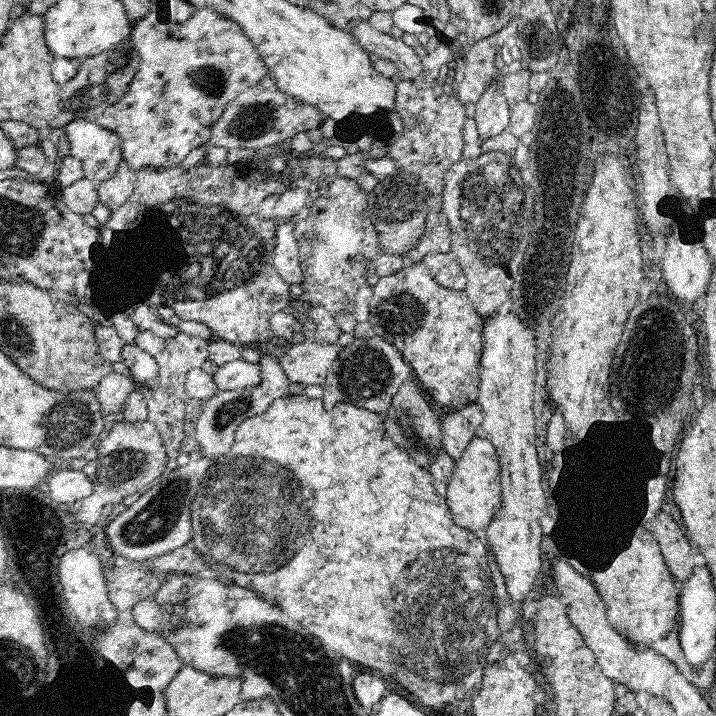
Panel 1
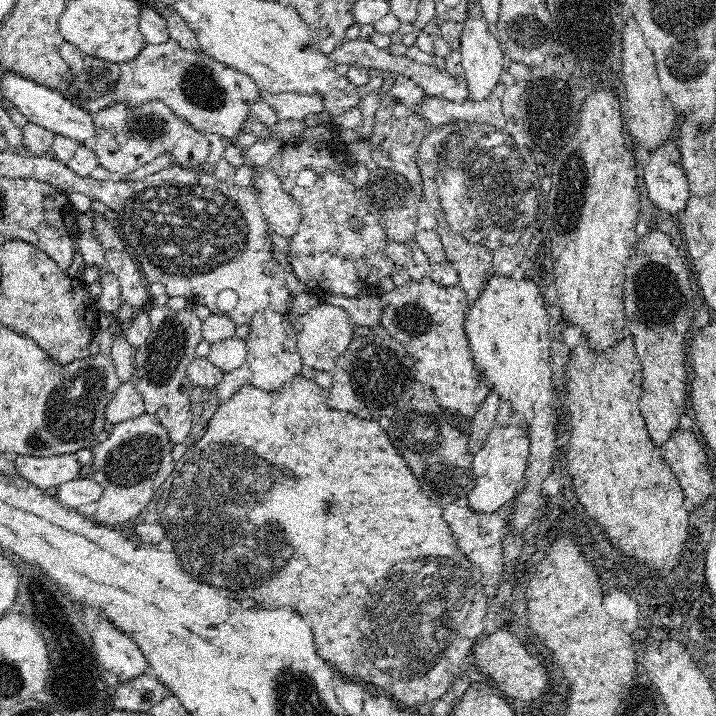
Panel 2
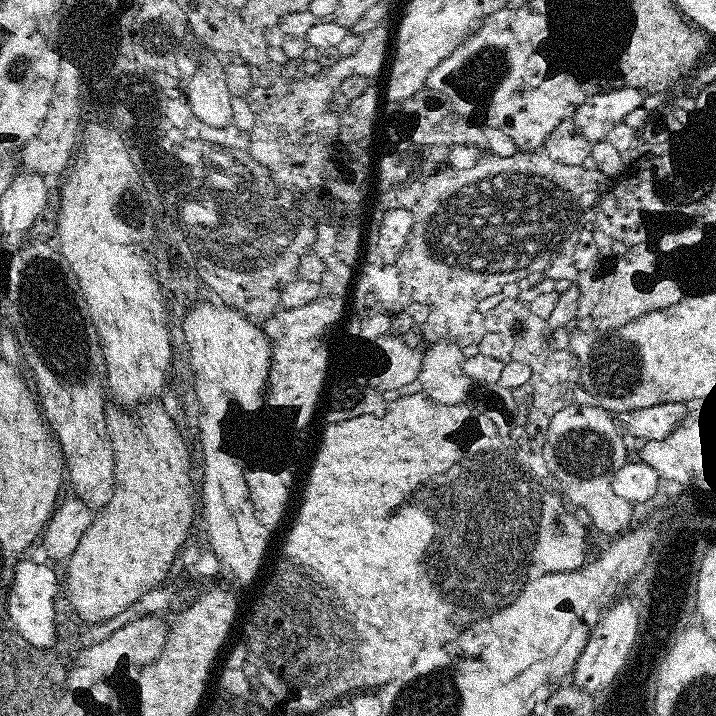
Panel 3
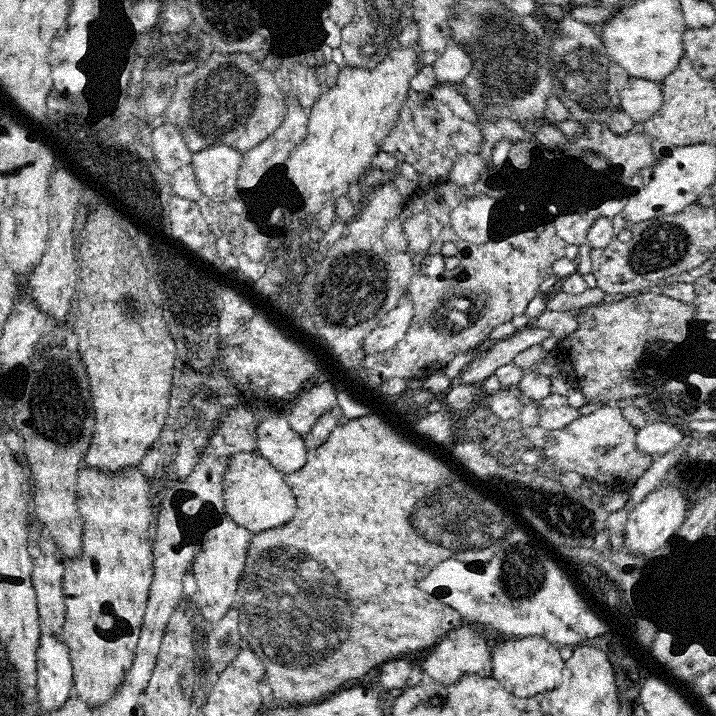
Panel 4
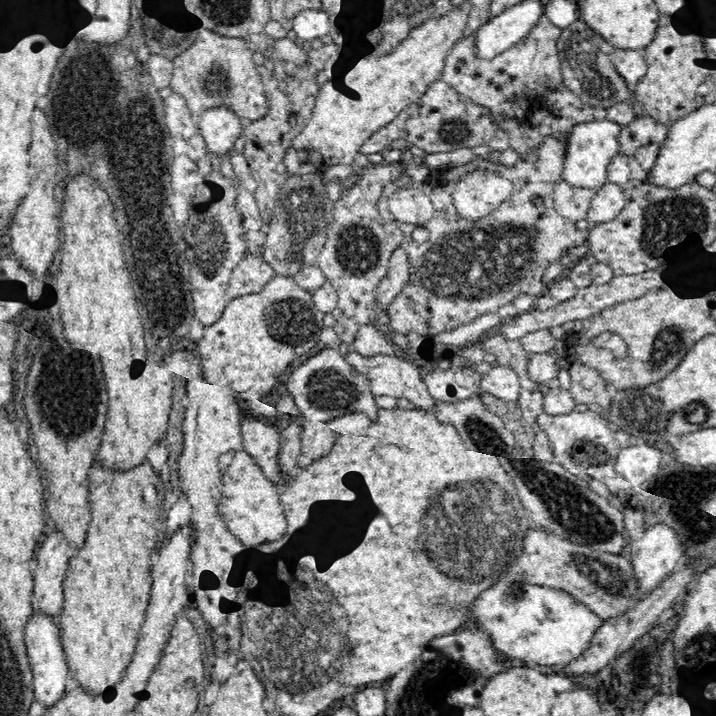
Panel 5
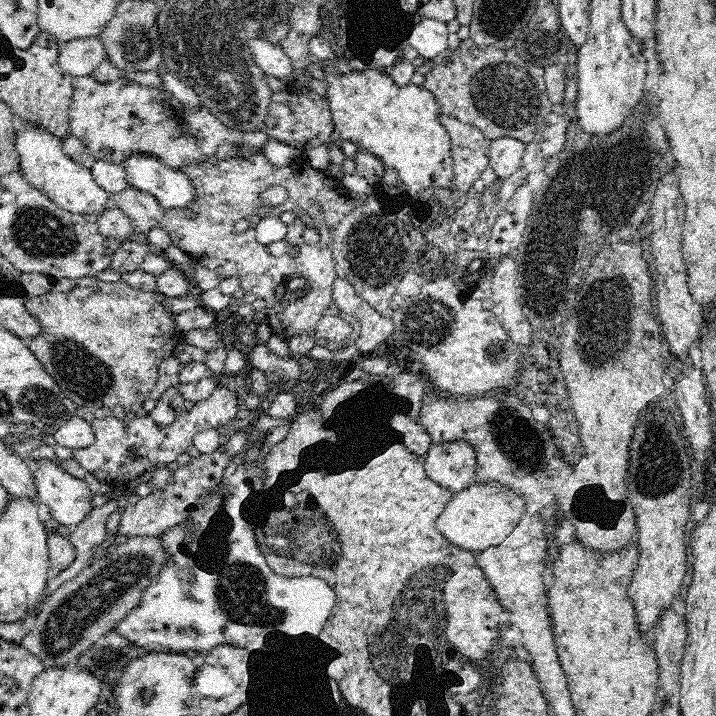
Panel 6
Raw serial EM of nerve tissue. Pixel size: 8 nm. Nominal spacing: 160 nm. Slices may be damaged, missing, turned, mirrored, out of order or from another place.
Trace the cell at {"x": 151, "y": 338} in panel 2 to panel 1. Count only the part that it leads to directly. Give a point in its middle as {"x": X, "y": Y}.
{"x": 165, "y": 396}

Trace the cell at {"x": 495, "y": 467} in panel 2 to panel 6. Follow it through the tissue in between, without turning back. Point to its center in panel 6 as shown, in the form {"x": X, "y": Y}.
{"x": 477, "y": 518}

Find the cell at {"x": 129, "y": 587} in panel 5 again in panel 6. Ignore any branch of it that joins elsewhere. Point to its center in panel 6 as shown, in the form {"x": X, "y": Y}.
{"x": 612, "y": 663}

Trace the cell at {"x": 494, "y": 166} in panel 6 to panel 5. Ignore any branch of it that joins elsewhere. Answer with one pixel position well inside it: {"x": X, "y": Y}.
{"x": 222, "y": 126}

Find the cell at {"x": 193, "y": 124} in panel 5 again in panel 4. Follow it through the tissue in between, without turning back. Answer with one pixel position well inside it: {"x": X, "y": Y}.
{"x": 169, "y": 146}

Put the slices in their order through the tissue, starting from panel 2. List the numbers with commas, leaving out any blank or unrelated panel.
2, 3, 1, 5, 4, 6

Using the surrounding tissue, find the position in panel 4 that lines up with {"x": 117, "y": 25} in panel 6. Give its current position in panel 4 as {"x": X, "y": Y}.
{"x": 604, "y": 62}

